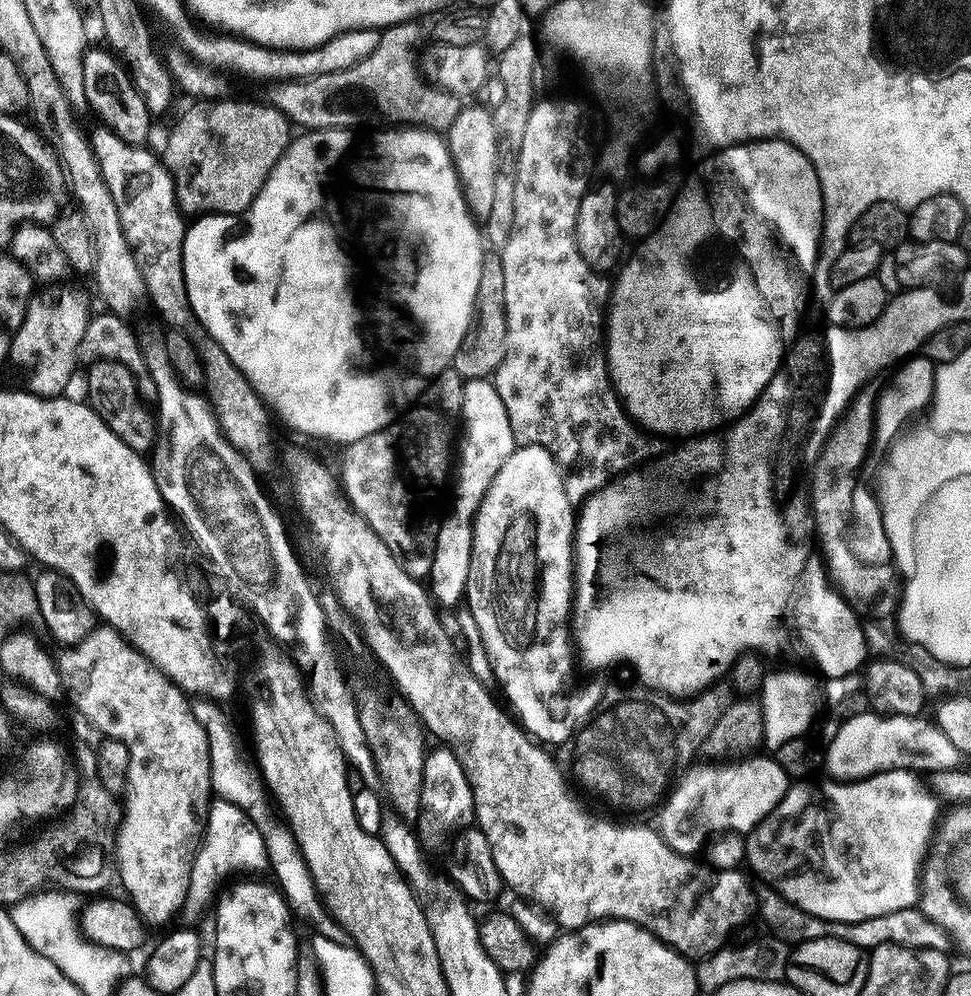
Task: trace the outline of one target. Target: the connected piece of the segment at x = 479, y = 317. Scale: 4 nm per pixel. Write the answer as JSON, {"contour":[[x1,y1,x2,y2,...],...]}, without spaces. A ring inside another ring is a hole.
{"contour":[[485,251,482,262,481,277,478,284,478,294,475,296,476,310,474,313,474,325,471,336,464,341,459,348,458,354,452,363,453,371,461,375,461,379,487,379,491,377,501,365,502,358,505,356,506,338,506,316,505,316,505,283,503,281,502,260,499,251]]}

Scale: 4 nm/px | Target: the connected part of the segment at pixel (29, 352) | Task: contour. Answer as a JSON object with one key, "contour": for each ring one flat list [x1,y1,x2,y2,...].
{"contour":[[52,282,33,295,30,306,26,306,26,318,22,318,22,326,18,326,11,333,8,342,8,360,10,364,20,371,24,379,23,387,33,392,35,396,58,396,63,393,66,382,70,382,74,375,76,360,78,360,78,348,82,342,87,324,90,319,88,312,88,296,80,288,64,282]]}

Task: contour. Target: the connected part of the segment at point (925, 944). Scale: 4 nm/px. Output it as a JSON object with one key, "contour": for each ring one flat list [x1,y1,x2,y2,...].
{"contour":[[764,886,758,892,758,916,764,919,765,926,769,928,767,931,773,937,785,940,792,946,824,937,848,941,861,950,871,950,883,944,897,944,903,948,913,944,917,950,944,950,950,944,947,933,921,912,919,907,882,914,878,918,866,918,857,924,839,924,806,914,798,906,786,902,786,898,782,898,774,889]]}

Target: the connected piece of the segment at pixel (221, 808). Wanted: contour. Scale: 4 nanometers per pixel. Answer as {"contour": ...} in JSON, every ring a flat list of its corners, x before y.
{"contour":[[219,798,213,799,211,803,216,810,211,812,212,827,205,829,202,838,208,841,208,845,199,845,200,857,191,865,188,876,188,895,186,897,187,911,200,912,204,907,211,905,214,900,212,887,219,882,223,876,231,872,244,872,240,874,256,874,268,863,268,851,264,845,262,834,256,828,256,824,244,811,234,802,226,802]]}

